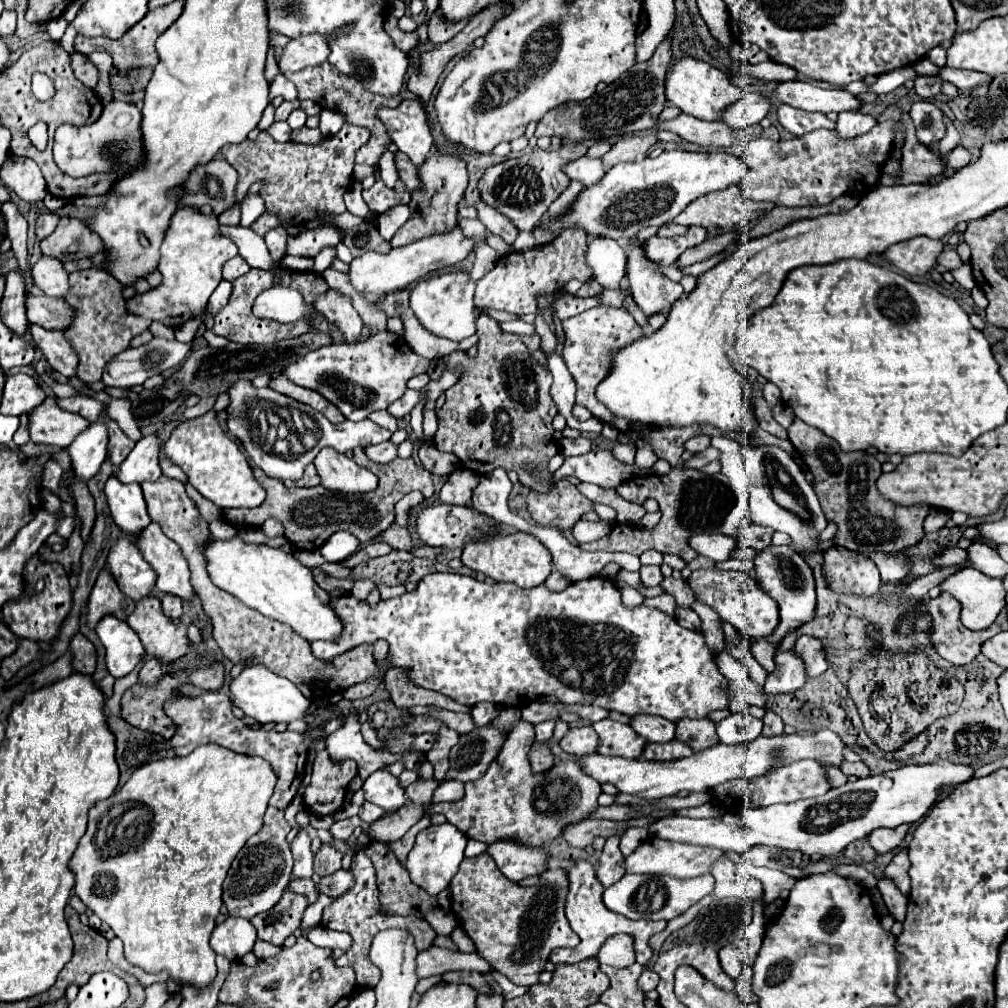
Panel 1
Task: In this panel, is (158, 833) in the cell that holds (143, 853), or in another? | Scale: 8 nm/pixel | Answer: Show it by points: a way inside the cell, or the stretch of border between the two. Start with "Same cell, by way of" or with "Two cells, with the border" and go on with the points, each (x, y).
Same cell, by way of (153, 844)

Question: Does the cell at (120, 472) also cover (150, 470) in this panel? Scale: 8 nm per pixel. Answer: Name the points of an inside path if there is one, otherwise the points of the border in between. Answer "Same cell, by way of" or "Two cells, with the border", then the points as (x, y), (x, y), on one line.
Same cell, by way of (136, 472)

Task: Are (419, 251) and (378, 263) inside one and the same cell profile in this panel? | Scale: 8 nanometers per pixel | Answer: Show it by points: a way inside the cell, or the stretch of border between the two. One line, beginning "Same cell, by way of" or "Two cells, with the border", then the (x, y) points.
Same cell, by way of (403, 267)

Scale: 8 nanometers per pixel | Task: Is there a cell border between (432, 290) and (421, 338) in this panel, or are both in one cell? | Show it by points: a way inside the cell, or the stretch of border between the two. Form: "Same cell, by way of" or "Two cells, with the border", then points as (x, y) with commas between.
Two cells, with the border (410, 312), (414, 313), (414, 316), (418, 318), (420, 324), (428, 332), (440, 338), (461, 342), (477, 334)

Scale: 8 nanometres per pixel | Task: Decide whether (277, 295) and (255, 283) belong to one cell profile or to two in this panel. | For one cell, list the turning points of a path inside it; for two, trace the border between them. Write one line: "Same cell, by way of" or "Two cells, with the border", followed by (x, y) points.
Two cells, with the border (272, 274), (273, 286), (256, 298), (256, 301), (253, 303), (253, 315), (287, 323), (301, 322), (302, 320), (308, 321)

